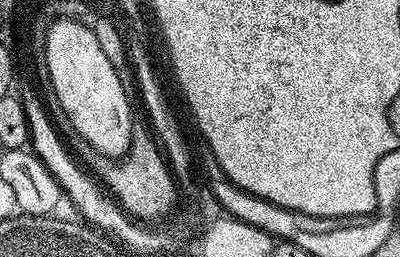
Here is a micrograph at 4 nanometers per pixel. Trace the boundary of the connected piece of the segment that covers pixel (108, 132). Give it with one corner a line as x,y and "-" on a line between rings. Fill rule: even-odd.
60,16
47,27
42,39
44,69
58,96
58,104
62,104
62,112
66,112
70,124
74,124
81,138
106,158
119,160
132,146
134,129
132,106
120,79
121,71
103,52
87,21
75,22
74,19

